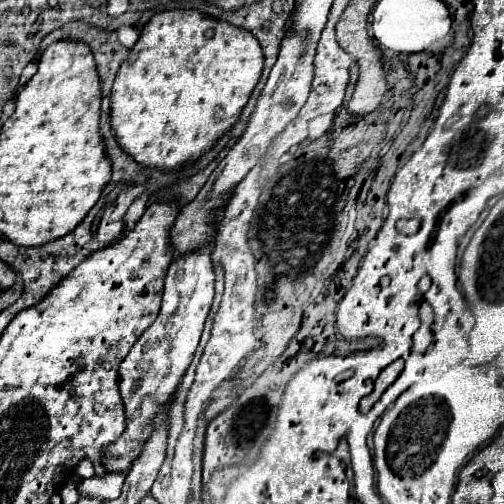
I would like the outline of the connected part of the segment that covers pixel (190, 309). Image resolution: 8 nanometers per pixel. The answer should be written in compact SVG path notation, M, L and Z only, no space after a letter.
M213 244L211 246L203 246L201 254L191 254L187 258L177 258L173 260L167 276L165 276L165 292L163 292L163 304L159 310L159 316L155 318L155 322L145 330L145 334L139 336L139 340L135 342L135 346L131 348L131 352L127 354L127 358L123 360L121 368L119 368L119 388L121 388L121 398L123 398L123 406L125 406L125 430L123 434L107 444L101 452L101 464L109 474L127 474L129 468L133 466L133 462L139 458L143 444L147 442L147 438L153 432L153 420L159 414L159 410L163 406L167 406L179 384L181 378L185 376L185 370L189 368L193 354L197 350L201 332L203 332L203 324L205 318L209 314L211 302L213 302L213 284L215 284L215 274L213 274L213 266L211 266L211 252L213 252Z

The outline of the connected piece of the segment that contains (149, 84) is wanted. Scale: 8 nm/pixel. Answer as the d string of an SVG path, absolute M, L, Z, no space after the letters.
M171 10L171 12L159 12L155 14L149 24L141 30L141 38L137 44L129 50L127 62L119 68L119 74L115 76L113 82L113 92L111 92L111 128L115 134L115 140L119 146L123 146L123 152L129 154L137 164L145 168L155 168L161 172L171 172L179 170L189 162L197 162L205 152L209 152L219 138L223 138L239 120L241 110L245 108L253 88L257 86L259 78L263 72L263 52L259 50L259 42L251 38L251 34L243 34L243 30L235 30L235 26L227 26L227 22L219 22L213 18L201 16L197 10Z

